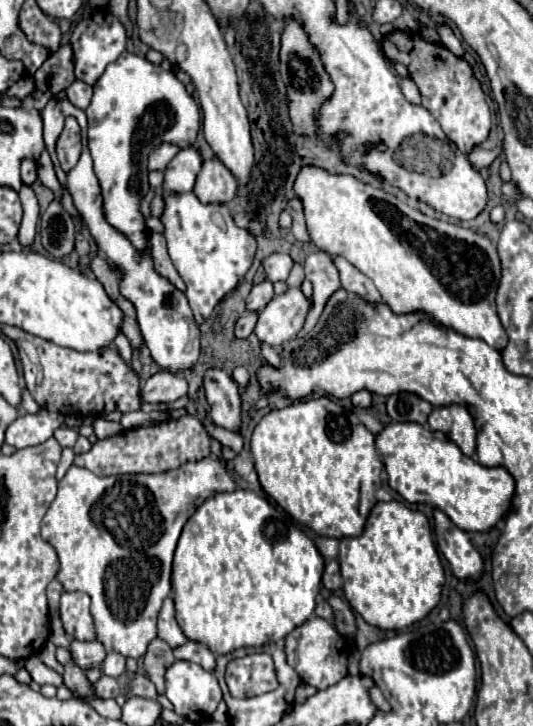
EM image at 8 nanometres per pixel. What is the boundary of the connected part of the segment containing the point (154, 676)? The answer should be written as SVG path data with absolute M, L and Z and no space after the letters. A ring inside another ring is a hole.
M155 638L147 648L143 666L145 666L149 680L155 684L155 688L159 692L165 690L165 672L173 664L175 664L173 650L169 646L165 646L165 642L161 642L161 638Z

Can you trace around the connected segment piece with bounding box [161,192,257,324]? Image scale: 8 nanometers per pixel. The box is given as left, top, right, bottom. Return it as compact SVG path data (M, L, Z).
M195 192L165 194L163 196L163 236L167 240L169 256L187 284L187 300L193 308L195 320L205 322L213 308L221 302L223 294L233 290L239 282L237 260L253 260L257 252L255 236L239 228L227 208L227 204L203 204Z

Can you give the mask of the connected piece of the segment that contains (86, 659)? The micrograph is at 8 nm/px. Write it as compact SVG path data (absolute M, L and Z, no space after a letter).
M77 640L71 642L71 654L77 666L83 670L101 668L107 656L105 646L101 642L77 642Z

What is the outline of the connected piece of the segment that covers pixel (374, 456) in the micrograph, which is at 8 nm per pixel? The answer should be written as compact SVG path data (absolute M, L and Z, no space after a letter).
M329 398L295 402L287 408L265 414L253 430L251 454L263 490L297 522L309 526L319 536L345 538L363 532L365 518L375 506L375 490L381 486L381 456L375 448L375 436L359 422L355 412L345 410Z

